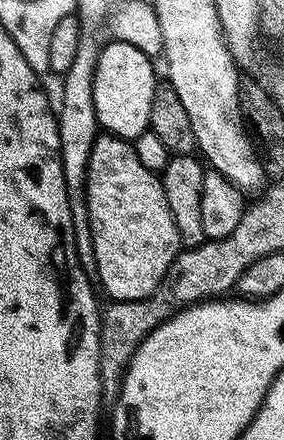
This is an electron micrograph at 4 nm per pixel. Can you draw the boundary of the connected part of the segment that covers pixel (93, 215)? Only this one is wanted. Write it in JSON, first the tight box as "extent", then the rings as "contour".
{"extent":[87,133,181,301],"contour":[[[99,133],[89,153],[87,203],[95,254],[94,274],[99,275],[98,286],[101,291],[103,286],[104,293],[111,301],[147,299],[159,288],[169,265],[173,265],[181,250],[177,221],[173,221],[173,213],[169,213],[169,201],[165,201],[162,178],[141,165],[134,146],[128,140],[110,133]]]}

